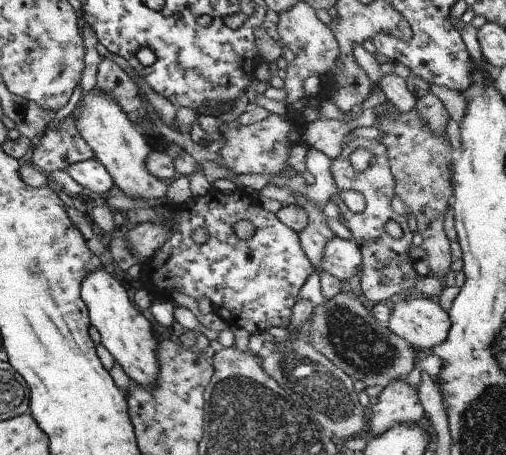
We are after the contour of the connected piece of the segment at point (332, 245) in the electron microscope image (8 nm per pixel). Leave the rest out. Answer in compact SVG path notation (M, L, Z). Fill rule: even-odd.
M333 238L326 247L322 268L339 281L362 274L362 253L355 241Z

